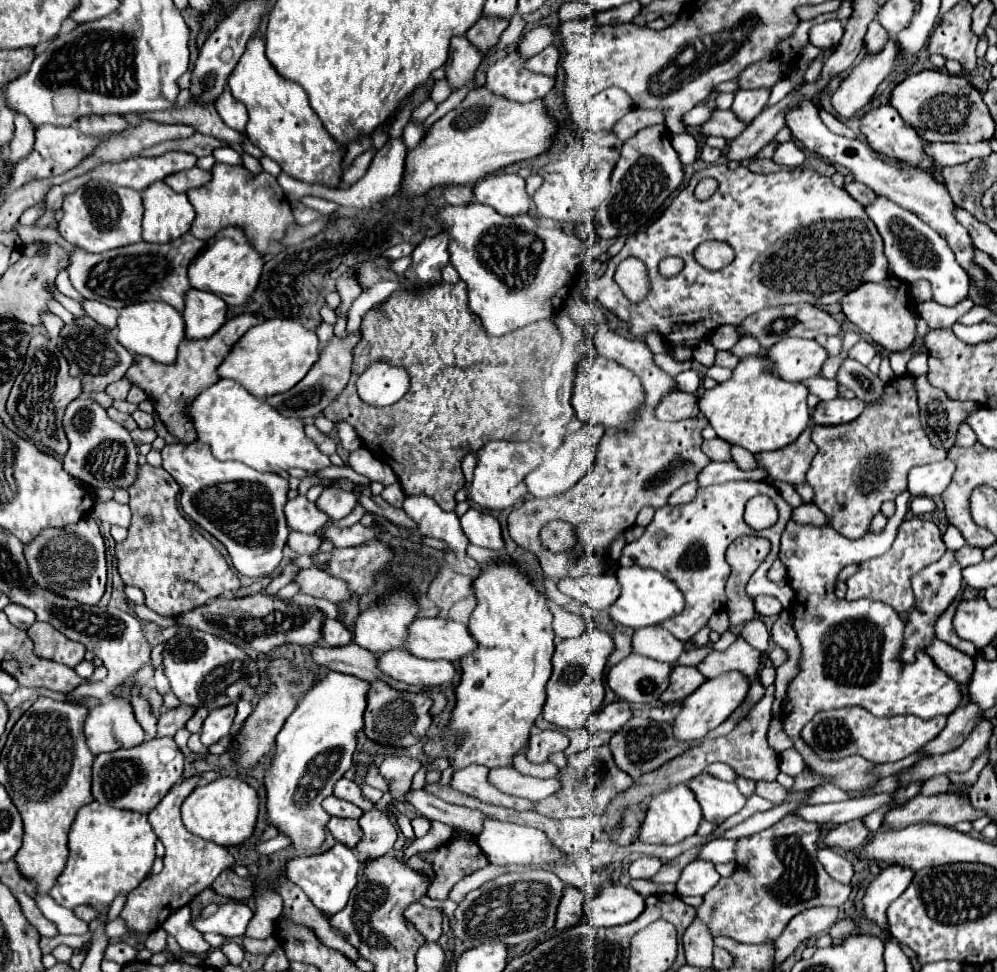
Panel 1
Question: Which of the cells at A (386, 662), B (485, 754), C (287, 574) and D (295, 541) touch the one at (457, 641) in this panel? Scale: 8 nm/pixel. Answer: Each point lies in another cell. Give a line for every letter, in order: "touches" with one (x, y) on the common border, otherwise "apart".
A: touches (427, 658)
B: touches (474, 639)
C: apart
D: apart

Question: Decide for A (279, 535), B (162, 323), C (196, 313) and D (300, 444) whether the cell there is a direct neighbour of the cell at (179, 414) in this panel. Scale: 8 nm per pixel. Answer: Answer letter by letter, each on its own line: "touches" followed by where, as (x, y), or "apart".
A: touches (187, 443)
B: touches (160, 361)
C: touches (210, 336)
D: touches (192, 402)

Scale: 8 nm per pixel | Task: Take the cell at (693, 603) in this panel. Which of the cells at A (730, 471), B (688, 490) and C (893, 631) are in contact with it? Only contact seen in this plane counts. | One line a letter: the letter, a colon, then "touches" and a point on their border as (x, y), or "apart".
A: touches (733, 480)
B: touches (685, 503)
C: touches (781, 537)

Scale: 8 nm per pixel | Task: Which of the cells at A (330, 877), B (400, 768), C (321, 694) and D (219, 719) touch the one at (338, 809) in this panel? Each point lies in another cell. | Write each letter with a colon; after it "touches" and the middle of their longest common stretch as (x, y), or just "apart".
A: apart
B: apart
C: touches (324, 808)
D: apart

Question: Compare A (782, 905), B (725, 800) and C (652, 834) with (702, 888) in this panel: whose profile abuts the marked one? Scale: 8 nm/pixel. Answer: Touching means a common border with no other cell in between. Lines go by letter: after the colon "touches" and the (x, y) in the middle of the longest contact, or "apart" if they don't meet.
A: touches (712, 887)
B: apart
C: apart

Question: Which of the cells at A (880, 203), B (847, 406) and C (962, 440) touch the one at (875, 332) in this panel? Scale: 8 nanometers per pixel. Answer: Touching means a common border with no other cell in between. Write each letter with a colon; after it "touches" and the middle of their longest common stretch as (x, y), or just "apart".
A: touches (899, 280)
B: apart
C: apart

